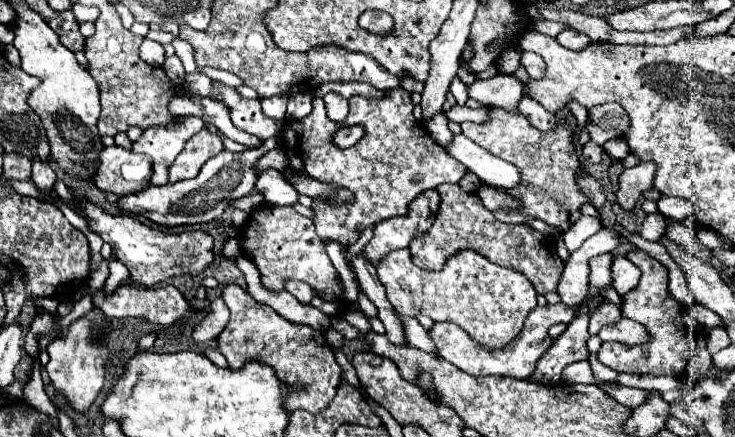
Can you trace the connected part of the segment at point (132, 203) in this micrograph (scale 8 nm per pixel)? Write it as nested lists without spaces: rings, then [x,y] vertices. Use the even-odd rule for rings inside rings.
[[[244,150],[244,152],[220,152],[212,160],[204,164],[200,174],[192,180],[182,180],[176,184],[164,184],[164,186],[148,186],[144,192],[130,194],[118,200],[118,208],[130,214],[144,216],[158,226],[184,226],[184,224],[206,224],[216,222],[222,218],[228,204],[236,198],[242,198],[254,190],[256,174],[254,164],[256,160],[266,154],[268,150]]]

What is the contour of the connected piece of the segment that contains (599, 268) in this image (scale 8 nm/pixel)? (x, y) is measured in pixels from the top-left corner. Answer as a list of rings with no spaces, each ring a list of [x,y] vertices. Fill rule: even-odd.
[[[602,254],[592,258],[590,264],[590,294],[588,296],[598,296],[598,288],[612,284],[610,276],[610,264],[612,264],[612,254]]]

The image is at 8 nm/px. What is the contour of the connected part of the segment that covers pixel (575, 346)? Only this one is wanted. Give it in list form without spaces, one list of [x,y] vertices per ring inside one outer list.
[[[582,310],[582,314],[574,322],[568,324],[566,332],[554,340],[554,344],[546,352],[544,360],[540,360],[540,364],[536,368],[536,376],[532,376],[530,380],[536,380],[540,384],[542,382],[544,384],[560,382],[560,374],[568,364],[586,360],[590,356],[590,352],[586,348],[588,338],[590,338],[588,314]]]

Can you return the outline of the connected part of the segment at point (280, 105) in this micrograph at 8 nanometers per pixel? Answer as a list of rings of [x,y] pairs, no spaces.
[[[272,96],[268,100],[262,100],[262,112],[264,116],[280,122],[286,120],[286,104],[288,104],[288,96]]]

